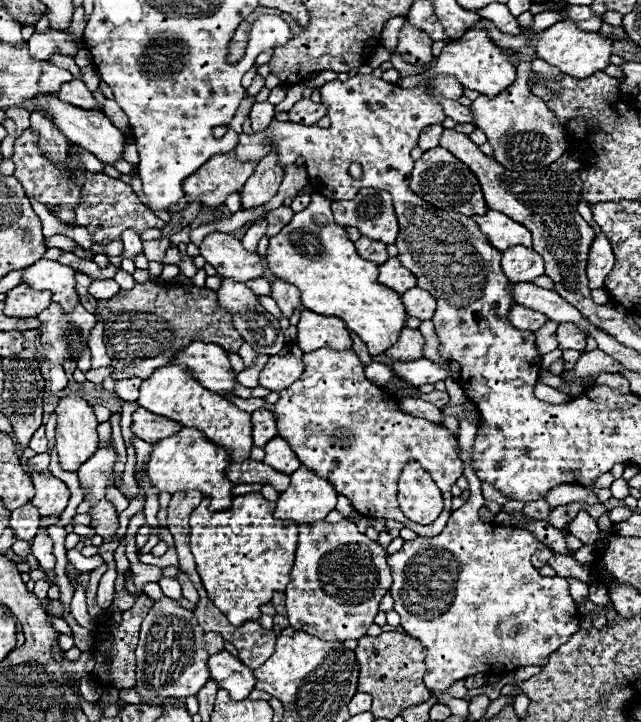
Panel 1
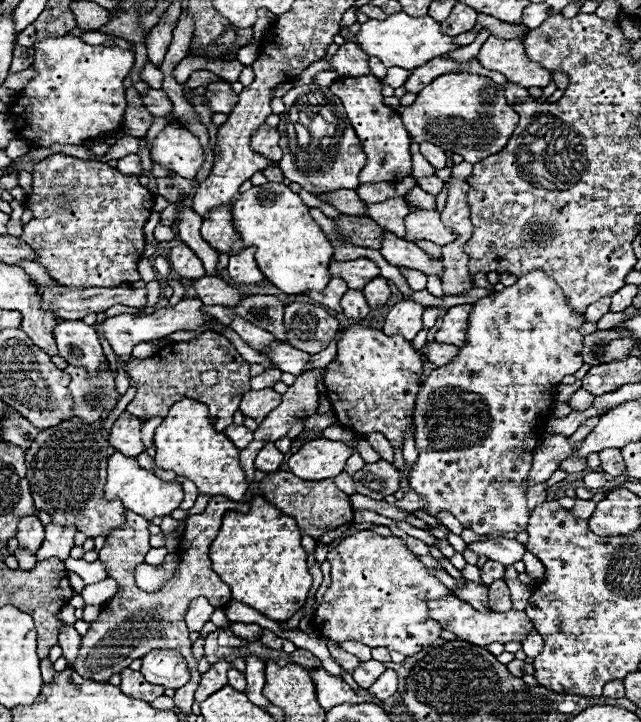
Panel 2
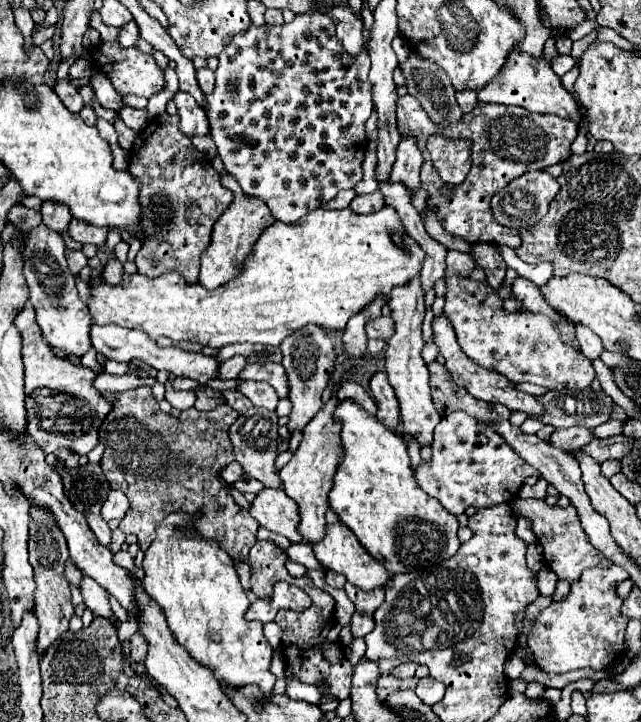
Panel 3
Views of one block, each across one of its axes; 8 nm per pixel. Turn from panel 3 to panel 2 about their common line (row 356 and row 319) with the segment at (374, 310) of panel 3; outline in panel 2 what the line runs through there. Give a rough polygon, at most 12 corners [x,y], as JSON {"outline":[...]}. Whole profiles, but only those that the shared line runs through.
{"outline":[[348,290],[342,296],[344,316],[362,320],[370,306],[360,290]]}

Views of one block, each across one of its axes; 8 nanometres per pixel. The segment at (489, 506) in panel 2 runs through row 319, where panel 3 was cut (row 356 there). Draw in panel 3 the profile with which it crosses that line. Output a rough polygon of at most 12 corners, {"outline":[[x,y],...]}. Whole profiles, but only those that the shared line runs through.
{"outline":[[452,276],[460,348],[510,382],[584,390],[592,362],[552,320],[506,314],[486,282]]}

